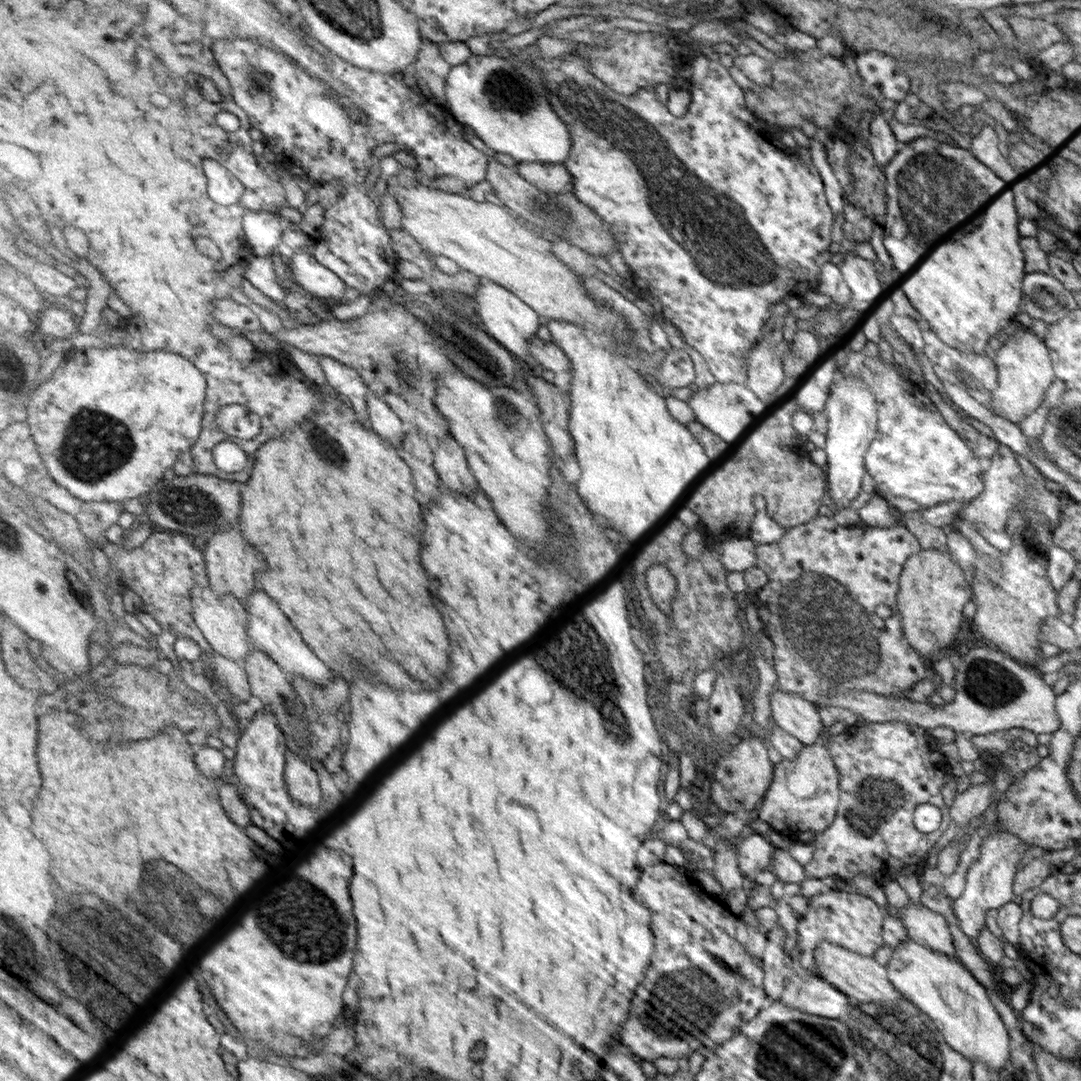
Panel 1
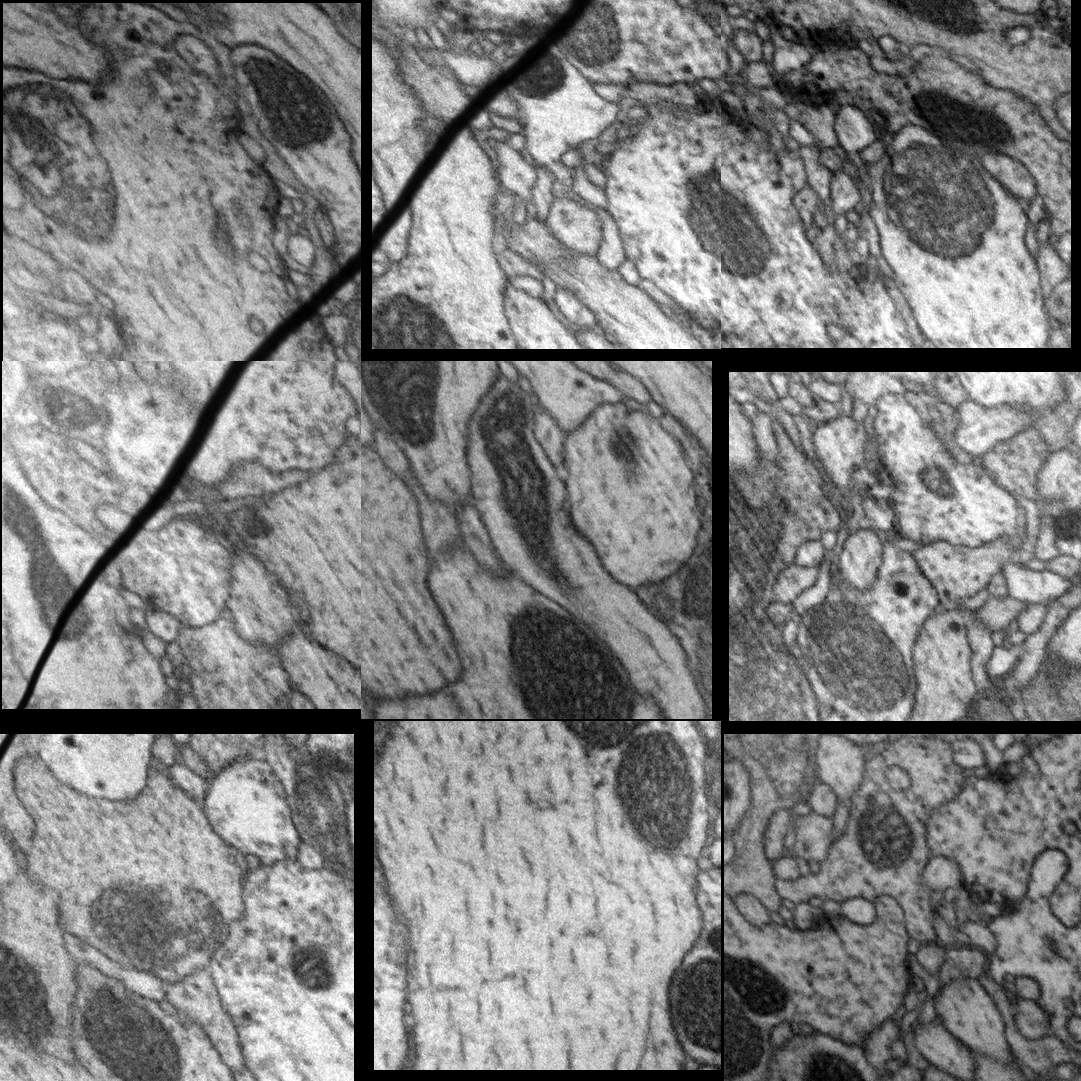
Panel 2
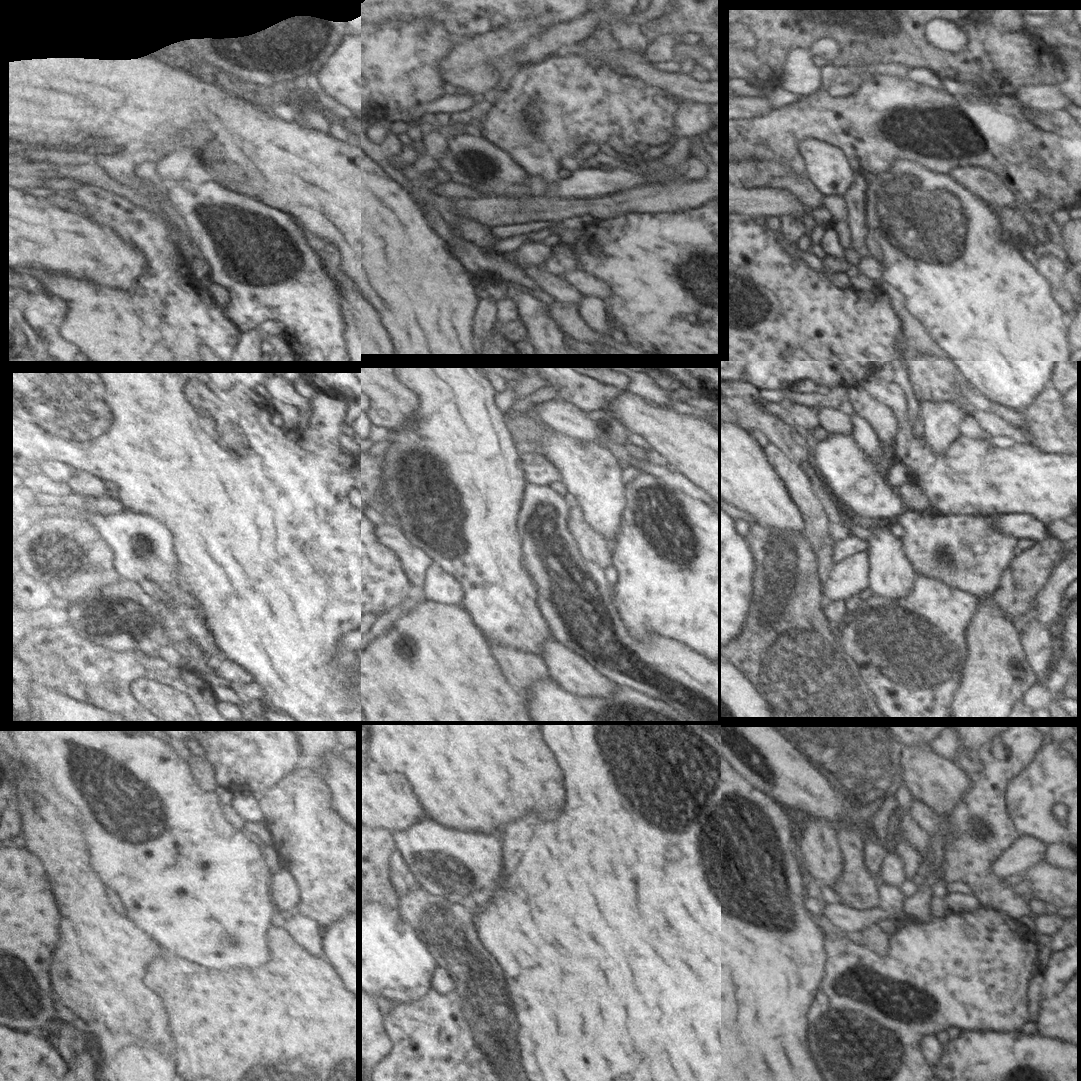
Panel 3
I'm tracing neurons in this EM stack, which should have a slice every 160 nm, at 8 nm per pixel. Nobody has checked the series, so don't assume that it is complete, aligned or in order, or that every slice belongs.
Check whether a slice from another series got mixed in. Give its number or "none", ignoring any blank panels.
none

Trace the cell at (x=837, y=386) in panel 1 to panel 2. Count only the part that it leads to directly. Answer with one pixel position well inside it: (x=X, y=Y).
(x=860, y=558)

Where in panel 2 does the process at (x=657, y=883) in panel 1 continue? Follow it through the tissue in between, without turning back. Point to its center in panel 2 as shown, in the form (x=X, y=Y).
(x=844, y=980)

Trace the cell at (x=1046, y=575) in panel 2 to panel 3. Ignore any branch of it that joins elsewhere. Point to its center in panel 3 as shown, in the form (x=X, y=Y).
(x=1020, y=526)

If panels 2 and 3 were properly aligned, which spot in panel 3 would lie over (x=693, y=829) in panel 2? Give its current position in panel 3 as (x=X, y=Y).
(x=782, y=879)

